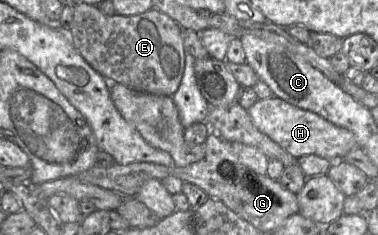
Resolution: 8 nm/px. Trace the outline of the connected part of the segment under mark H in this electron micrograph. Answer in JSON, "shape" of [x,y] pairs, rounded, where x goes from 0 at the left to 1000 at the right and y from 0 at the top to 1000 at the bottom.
{"shape":[[[738,413],[685,421],[656,464],[675,540],[770,655],[780,677],[831,655],[876,685],[907,681],[910,664],[947,621],[937,570],[878,528],[852,494],[788,460]]]}

